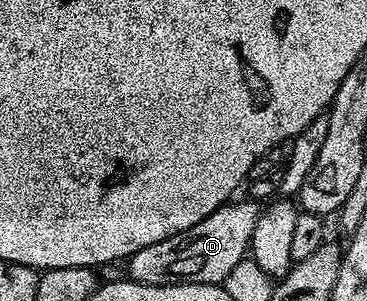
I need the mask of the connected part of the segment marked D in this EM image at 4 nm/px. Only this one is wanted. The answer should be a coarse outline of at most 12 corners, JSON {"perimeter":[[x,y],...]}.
{"perimeter":[[226,202],[134,253],[145,285],[225,282],[262,210]]}

